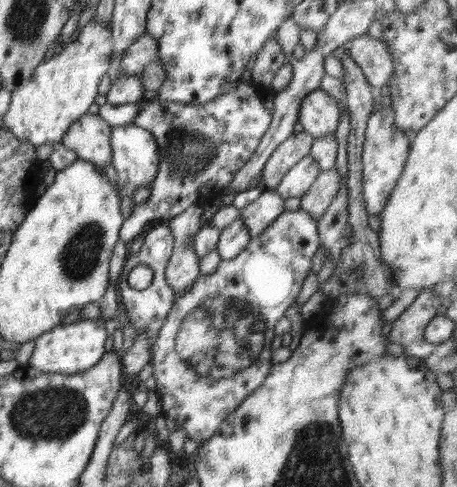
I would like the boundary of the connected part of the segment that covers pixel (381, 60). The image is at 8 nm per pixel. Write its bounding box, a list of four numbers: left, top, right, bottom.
[344,32,393,89]

